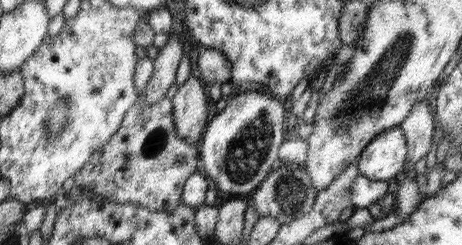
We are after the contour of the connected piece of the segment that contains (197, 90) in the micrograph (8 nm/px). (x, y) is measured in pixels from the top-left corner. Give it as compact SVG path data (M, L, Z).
M194 70L187 81L177 89L177 94L173 97L173 114L175 130L179 135L183 135L187 142L197 145L209 123L209 99L203 81L195 77L195 73Z

